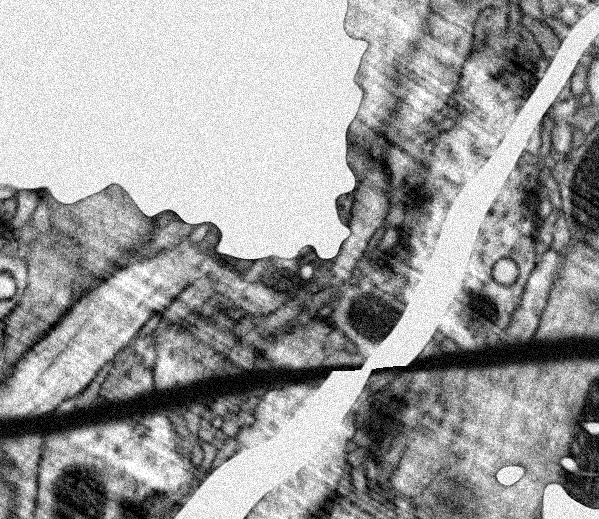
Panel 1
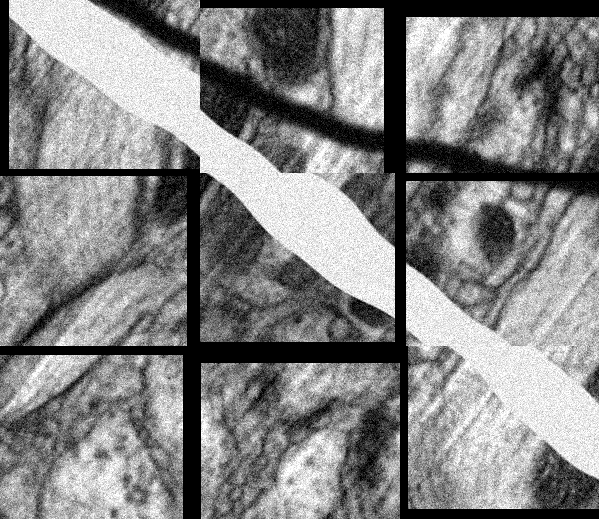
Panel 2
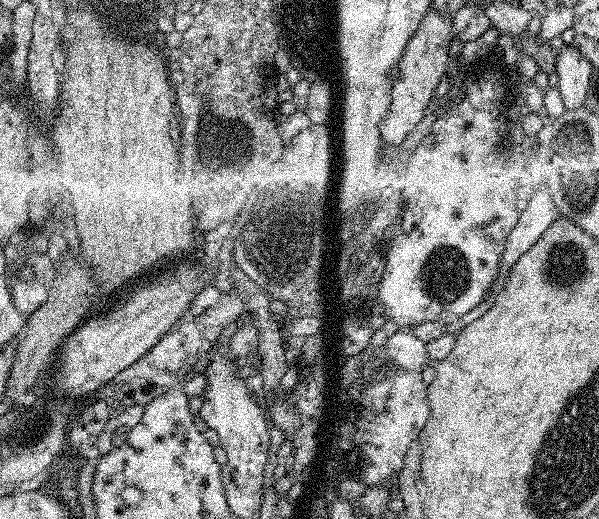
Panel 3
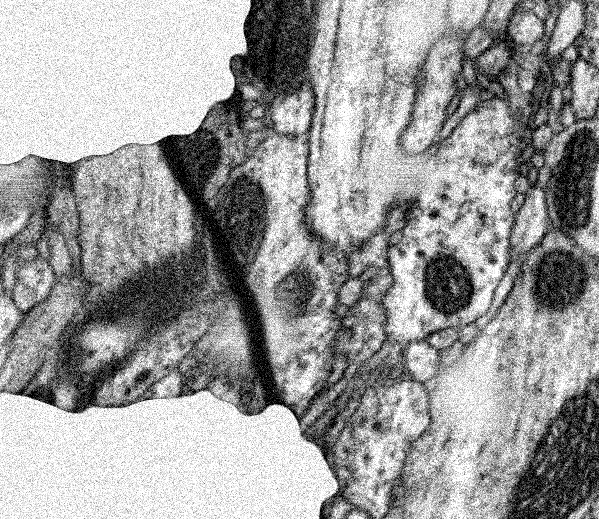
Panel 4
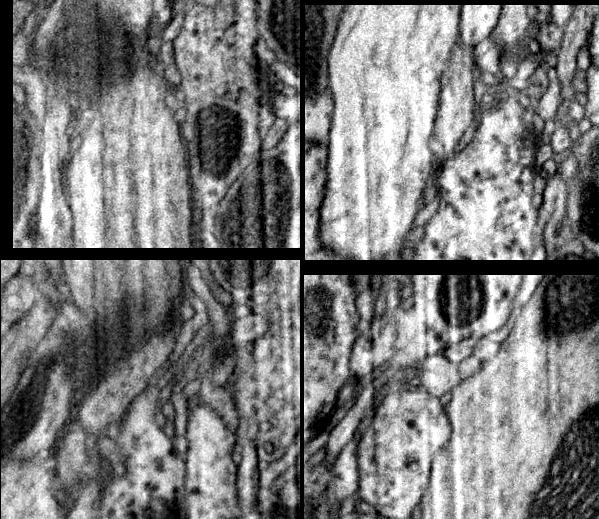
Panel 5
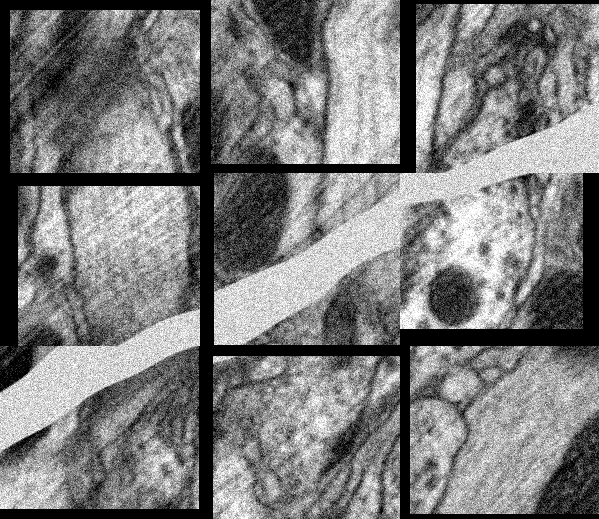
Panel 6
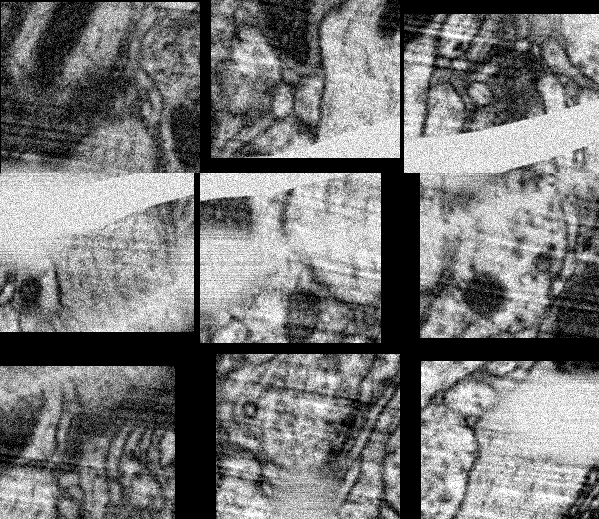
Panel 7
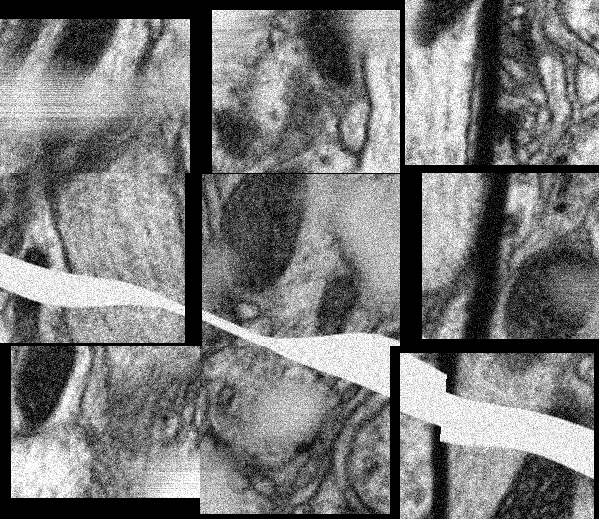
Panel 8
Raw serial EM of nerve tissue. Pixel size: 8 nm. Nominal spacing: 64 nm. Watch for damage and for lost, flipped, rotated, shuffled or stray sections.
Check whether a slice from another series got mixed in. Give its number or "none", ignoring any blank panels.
none

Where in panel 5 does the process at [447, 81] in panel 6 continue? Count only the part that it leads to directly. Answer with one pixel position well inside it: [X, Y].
[456, 115]

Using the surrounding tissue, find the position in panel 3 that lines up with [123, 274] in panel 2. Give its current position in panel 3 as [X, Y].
[174, 259]

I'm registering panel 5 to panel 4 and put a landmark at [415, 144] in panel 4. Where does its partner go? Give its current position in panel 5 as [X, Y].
[437, 142]

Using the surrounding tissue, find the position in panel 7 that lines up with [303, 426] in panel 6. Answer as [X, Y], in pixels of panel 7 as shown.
[304, 410]

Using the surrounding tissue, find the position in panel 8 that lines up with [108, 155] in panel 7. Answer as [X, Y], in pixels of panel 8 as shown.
[124, 172]

